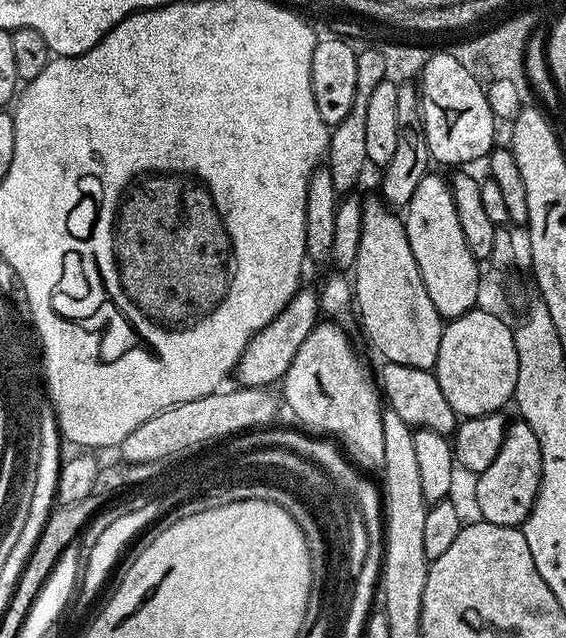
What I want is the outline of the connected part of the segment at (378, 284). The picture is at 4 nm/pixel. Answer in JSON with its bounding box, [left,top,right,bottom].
[351,197,443,371]

